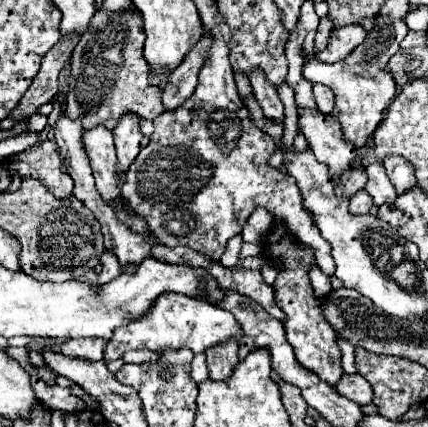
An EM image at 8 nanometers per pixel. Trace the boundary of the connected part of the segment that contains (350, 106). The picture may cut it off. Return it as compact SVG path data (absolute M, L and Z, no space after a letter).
M376 16L374 24L376 28L368 32L364 44L358 46L358 50L350 54L350 58L344 58L342 62L334 62L334 64L324 64L312 58L304 64L304 72L302 72L310 82L320 82L334 92L336 106L330 116L340 122L346 140L350 140L356 148L362 148L366 140L374 134L374 130L384 120L386 108L396 96L396 84L386 72L386 62L390 60L392 54L400 50L400 42L408 34L408 28L404 26L402 20L382 22L382 18Z

